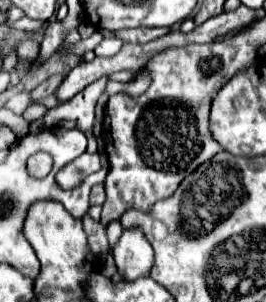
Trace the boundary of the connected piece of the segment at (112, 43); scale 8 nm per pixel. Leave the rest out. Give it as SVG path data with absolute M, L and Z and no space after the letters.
M119 37L105 39L105 41L101 41L101 43L97 45L95 55L97 55L97 57L113 57L113 55L117 55L117 53L121 51L121 47L123 47L123 45L125 45L125 41L123 41L123 39L119 39Z

